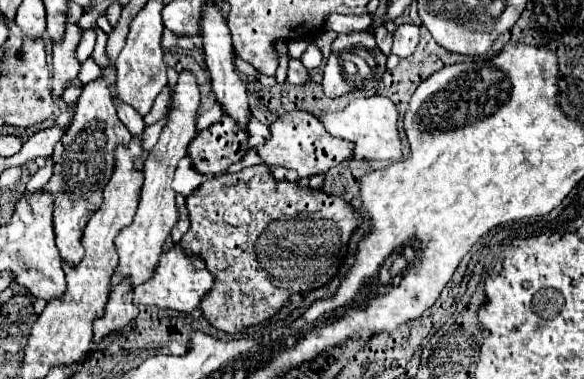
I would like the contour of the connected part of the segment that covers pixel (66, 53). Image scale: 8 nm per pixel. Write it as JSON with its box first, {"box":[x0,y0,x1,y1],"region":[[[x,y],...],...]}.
{"box":[52,24,80,96],"region":[[[66,24],[64,36],[60,42],[52,42],[54,50],[54,78],[52,78],[52,92],[54,96],[62,96],[64,84],[68,80],[74,80],[80,68],[80,62],[76,58],[76,48],[80,44],[80,28],[76,24]]]}

